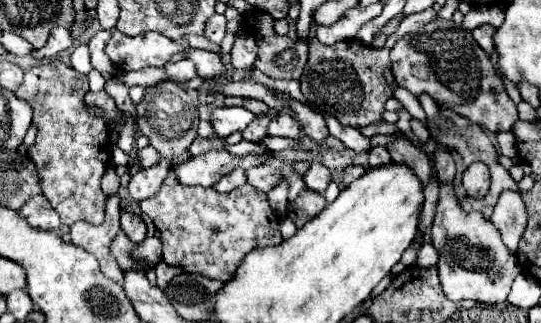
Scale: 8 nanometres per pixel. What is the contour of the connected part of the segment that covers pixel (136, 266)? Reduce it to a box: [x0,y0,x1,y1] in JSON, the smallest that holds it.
[111,230,147,272]

